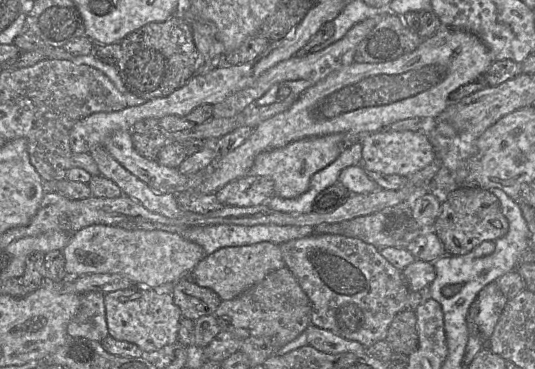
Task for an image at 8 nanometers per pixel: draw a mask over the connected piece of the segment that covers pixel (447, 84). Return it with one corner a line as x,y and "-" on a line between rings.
444,25
433,36
423,40
416,50
394,60
381,63
353,62
308,87
289,109
260,123
243,144
211,163
204,169
207,171
206,177
196,191
202,194
215,193
227,183
249,174
256,156
261,152
281,148
300,139
334,133
364,136
408,118
432,121
449,105
448,97
453,91
482,76
492,63
487,46
475,34

